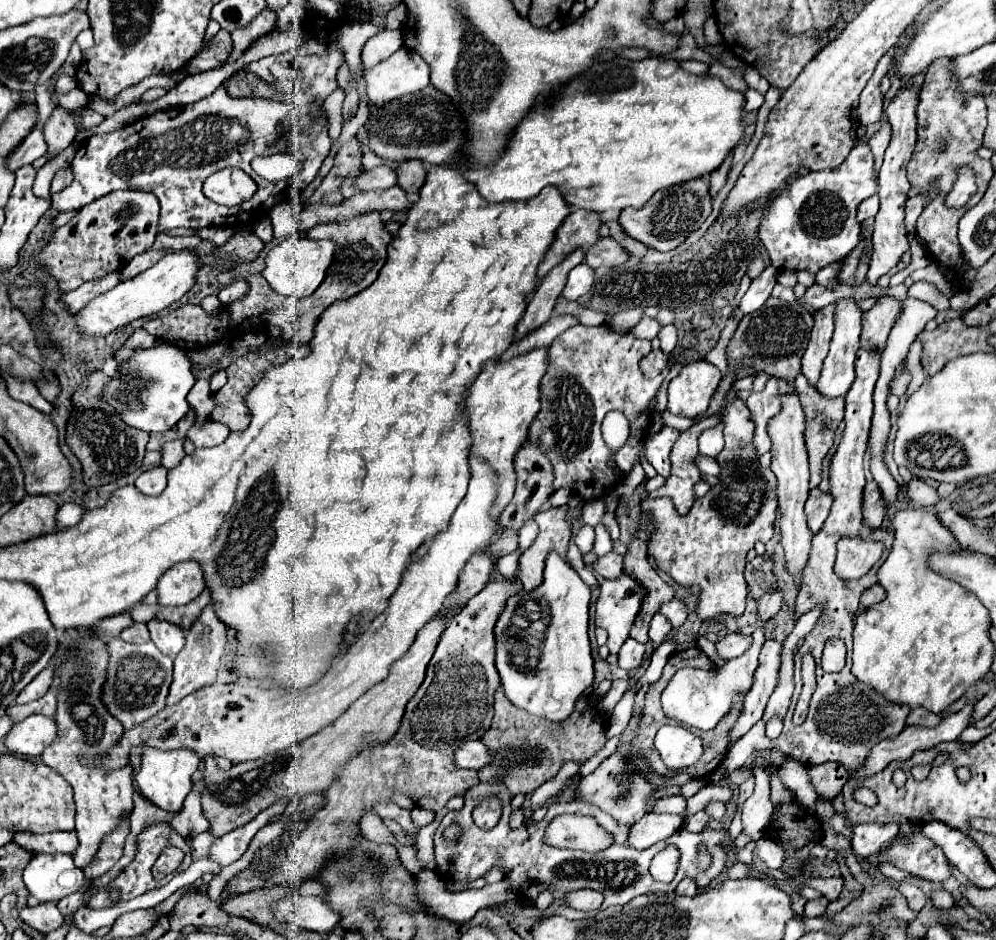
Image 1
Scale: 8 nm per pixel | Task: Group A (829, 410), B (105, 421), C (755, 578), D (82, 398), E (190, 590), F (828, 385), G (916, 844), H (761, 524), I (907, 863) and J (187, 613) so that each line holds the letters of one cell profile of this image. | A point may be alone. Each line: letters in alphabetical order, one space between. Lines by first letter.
A
B D
C
E
F
G I
H
J

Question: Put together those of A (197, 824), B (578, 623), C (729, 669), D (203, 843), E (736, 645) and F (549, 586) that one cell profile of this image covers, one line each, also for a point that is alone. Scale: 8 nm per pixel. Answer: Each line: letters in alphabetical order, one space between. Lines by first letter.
A
B F
C
D
E

